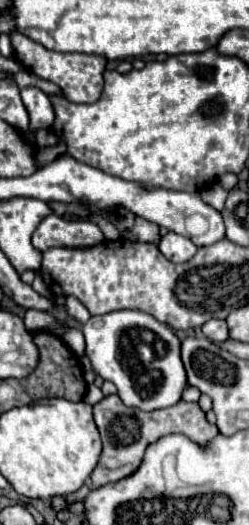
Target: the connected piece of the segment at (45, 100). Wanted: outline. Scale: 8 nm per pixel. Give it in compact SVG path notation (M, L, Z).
M25 87L21 89L21 99L31 117L31 129L29 129L31 133L35 133L37 129L49 129L53 125L55 113L53 113L49 97L41 89Z

